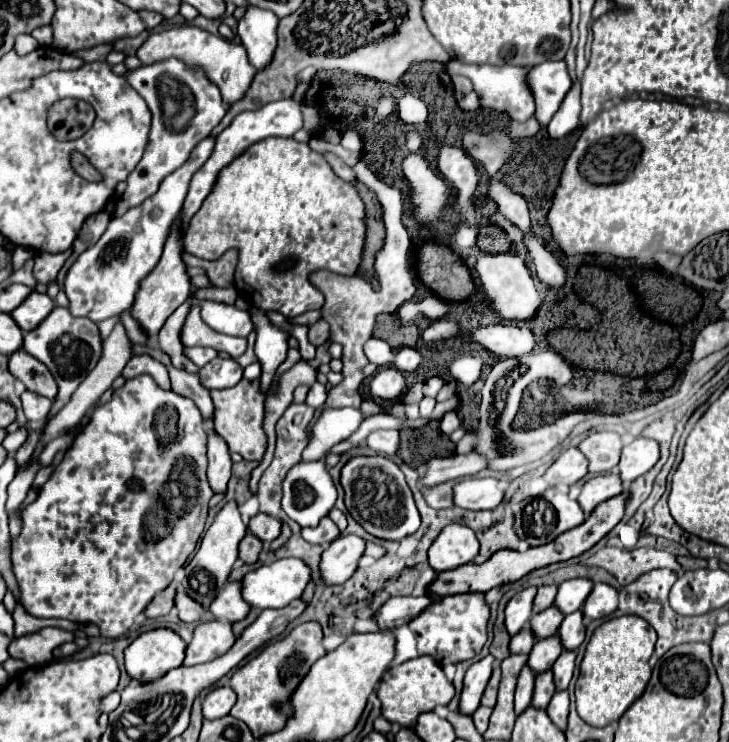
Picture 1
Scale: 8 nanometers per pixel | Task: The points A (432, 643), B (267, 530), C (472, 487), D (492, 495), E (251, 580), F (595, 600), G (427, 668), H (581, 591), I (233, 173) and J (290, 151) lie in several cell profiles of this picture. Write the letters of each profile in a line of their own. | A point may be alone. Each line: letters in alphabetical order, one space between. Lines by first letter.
A
B
C D
E
F
G
H
I J

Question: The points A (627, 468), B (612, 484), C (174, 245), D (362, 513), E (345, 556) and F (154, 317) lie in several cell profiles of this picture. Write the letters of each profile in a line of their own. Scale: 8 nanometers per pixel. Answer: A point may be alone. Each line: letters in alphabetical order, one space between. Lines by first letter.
A
B
C F
D
E

